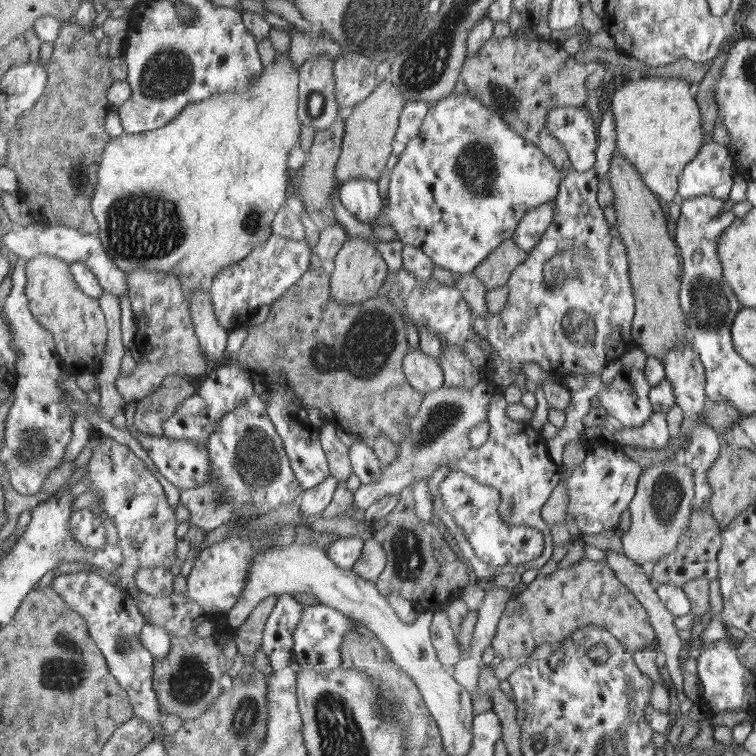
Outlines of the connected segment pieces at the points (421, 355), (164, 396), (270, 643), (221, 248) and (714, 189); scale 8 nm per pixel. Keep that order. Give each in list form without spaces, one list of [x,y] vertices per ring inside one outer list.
[[[419,346],[410,349],[408,355],[403,358],[403,374],[411,381],[411,386],[424,395],[445,385],[441,364],[425,354]]]
[[[181,374],[167,377],[156,391],[136,402],[136,411],[135,415],[133,415],[133,428],[137,432],[146,434],[147,436],[165,436],[164,422],[178,411],[178,408],[184,403],[185,399],[196,393],[197,387],[198,384],[195,380]]]
[[[285,593],[278,597],[274,610],[267,619],[261,650],[269,656],[273,672],[283,670],[291,664],[295,648],[295,629],[303,611],[301,603],[292,593]]]
[[[279,58],[277,62],[272,62],[271,67],[262,74],[262,78],[245,92],[222,92],[222,94],[215,94],[203,102],[190,104],[173,123],[163,128],[137,134],[124,131],[123,134],[115,137],[107,144],[107,148],[104,148],[103,161],[101,166],[99,166],[99,184],[97,184],[94,193],[95,199],[92,201],[92,211],[95,212],[95,217],[99,220],[100,230],[97,235],[101,238],[103,246],[105,246],[107,252],[119,268],[122,268],[125,272],[147,268],[166,272],[167,274],[175,274],[182,281],[184,296],[186,299],[191,299],[191,295],[195,295],[195,292],[191,291],[207,291],[207,293],[211,293],[217,272],[242,262],[258,246],[267,243],[274,231],[272,228],[274,219],[278,212],[287,206],[287,194],[291,185],[292,174],[289,169],[289,152],[293,150],[295,142],[301,136],[301,124],[303,122],[298,115],[300,103],[300,76],[298,70],[299,68],[289,58],[287,60]]]
[[[706,142],[679,175],[678,199],[709,196],[728,200],[731,188],[735,188],[735,168],[734,153],[729,147]]]

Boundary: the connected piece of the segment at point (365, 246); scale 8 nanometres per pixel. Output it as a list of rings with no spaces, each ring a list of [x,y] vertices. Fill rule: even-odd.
[[[349,238],[339,251],[331,273],[331,296],[337,304],[361,304],[382,294],[388,278],[387,262],[383,260],[377,246],[373,246],[367,238]]]

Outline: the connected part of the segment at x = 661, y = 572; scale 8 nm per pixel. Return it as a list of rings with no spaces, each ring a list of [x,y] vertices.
[[[691,506],[686,531],[680,534],[679,546],[675,552],[664,556],[649,569],[649,577],[657,588],[662,584],[676,584],[683,586],[688,580],[703,578],[713,580],[717,576],[717,553],[720,549],[720,526],[709,511]]]

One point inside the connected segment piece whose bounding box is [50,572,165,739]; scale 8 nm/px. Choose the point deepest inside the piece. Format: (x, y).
(114, 618)

